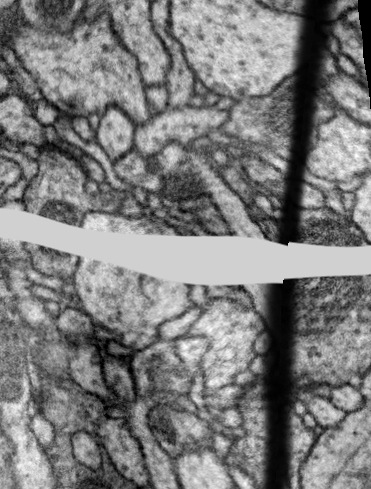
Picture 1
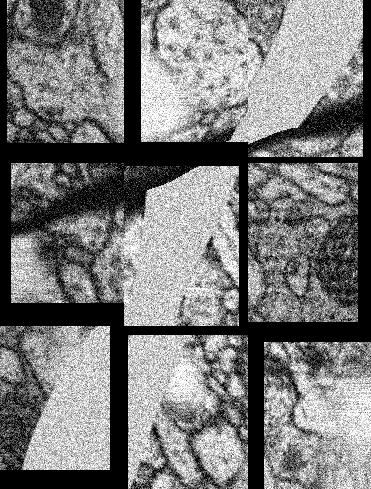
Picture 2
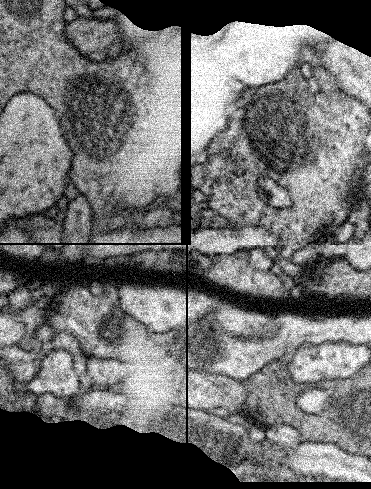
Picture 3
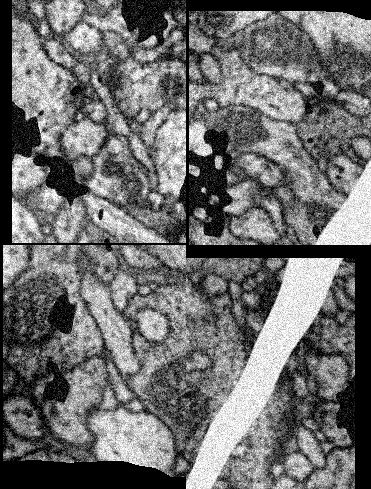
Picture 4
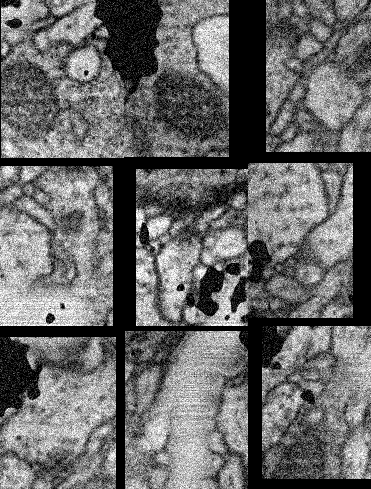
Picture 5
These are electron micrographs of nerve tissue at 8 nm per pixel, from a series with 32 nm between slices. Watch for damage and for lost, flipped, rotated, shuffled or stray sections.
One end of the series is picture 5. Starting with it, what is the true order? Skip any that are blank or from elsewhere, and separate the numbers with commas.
5, 4, 3, 2, 1

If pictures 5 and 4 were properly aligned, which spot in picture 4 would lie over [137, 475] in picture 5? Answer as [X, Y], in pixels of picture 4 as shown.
[212, 304]

